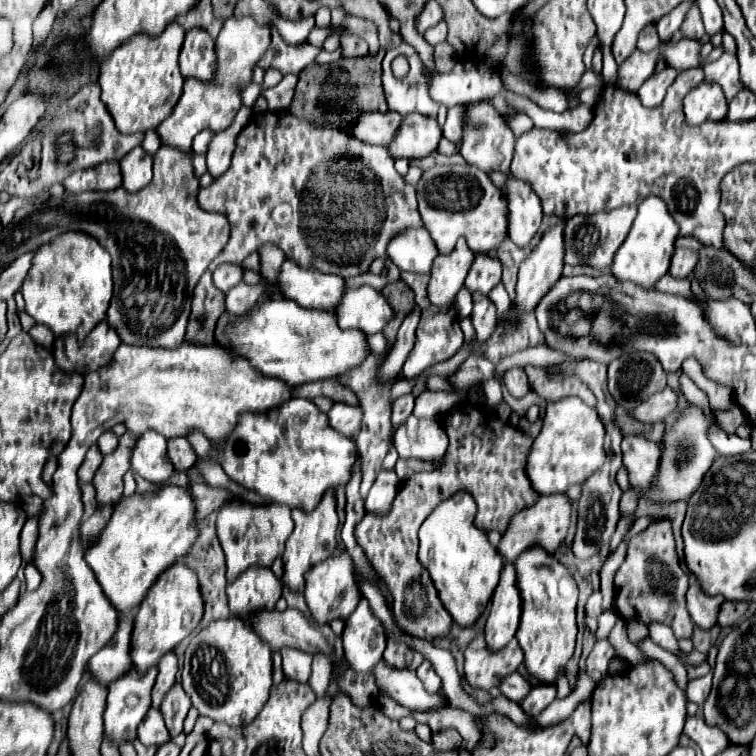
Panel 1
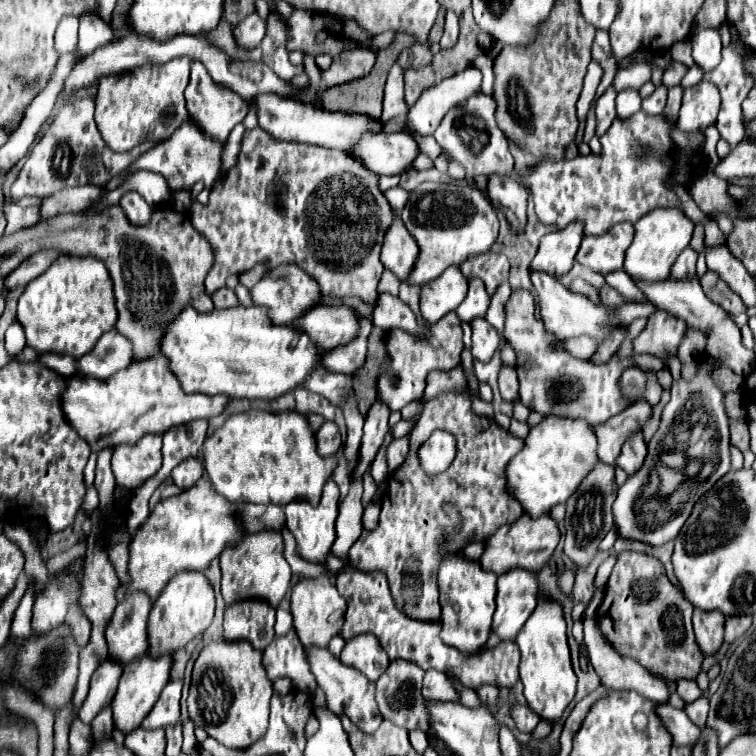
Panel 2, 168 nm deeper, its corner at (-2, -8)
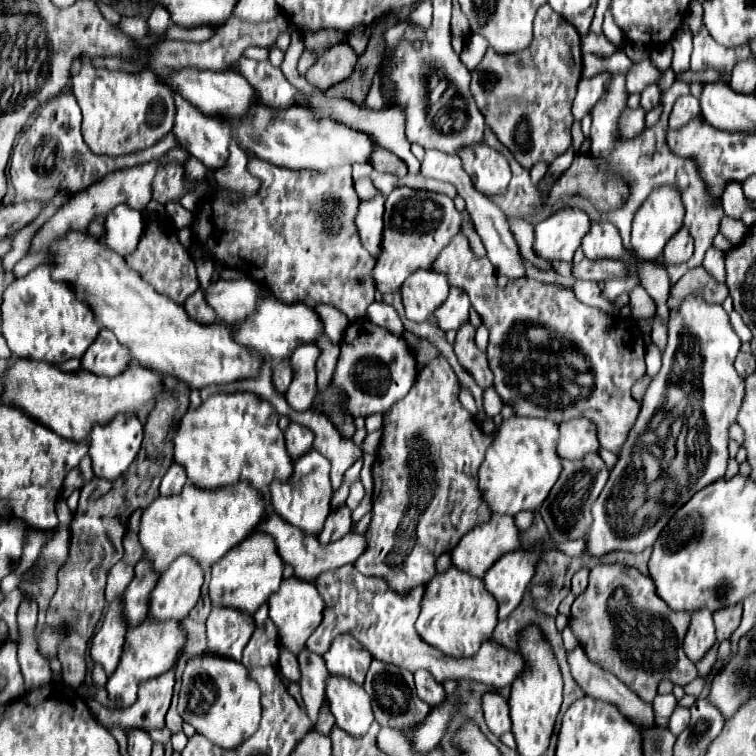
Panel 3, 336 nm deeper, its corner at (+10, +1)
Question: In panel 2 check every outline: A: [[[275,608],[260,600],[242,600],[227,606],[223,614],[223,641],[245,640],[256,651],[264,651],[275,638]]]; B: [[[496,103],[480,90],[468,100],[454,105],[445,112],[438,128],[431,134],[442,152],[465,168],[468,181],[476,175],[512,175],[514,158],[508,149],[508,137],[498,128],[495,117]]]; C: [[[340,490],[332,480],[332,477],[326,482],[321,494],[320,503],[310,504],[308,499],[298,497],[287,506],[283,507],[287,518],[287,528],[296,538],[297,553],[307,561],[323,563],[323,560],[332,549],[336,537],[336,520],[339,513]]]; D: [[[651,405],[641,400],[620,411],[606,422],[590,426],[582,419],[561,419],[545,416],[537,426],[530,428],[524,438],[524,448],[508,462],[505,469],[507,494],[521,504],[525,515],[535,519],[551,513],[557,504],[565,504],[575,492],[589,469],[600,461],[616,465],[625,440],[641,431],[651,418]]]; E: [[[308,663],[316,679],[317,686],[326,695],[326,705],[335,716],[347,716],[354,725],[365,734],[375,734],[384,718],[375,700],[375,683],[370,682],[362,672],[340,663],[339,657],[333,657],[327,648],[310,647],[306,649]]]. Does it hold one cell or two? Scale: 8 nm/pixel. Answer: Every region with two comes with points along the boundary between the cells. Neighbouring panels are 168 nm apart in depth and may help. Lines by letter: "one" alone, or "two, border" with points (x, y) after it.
A: one
B: one
C: one
D: two, border (591, 426), (592, 434), (596, 440), (595, 453), (599, 460)
E: one

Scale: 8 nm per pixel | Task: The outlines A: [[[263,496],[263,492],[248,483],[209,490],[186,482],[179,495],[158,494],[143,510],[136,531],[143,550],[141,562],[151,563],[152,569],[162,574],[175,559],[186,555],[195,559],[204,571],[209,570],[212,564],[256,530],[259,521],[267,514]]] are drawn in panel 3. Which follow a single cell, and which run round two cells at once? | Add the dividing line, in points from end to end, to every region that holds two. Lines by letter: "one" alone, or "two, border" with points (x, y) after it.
A: one

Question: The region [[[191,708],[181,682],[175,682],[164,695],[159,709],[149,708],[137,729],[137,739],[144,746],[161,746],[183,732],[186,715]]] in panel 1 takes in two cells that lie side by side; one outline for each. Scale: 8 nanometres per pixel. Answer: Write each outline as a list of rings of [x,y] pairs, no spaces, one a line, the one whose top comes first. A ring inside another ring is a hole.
[[[175,682],[159,706],[171,737],[183,732],[183,724],[190,708],[190,698],[186,695],[181,682]]]
[[[149,708],[137,729],[137,739],[144,746],[161,746],[170,741],[171,734],[166,727],[164,715],[160,709]]]

